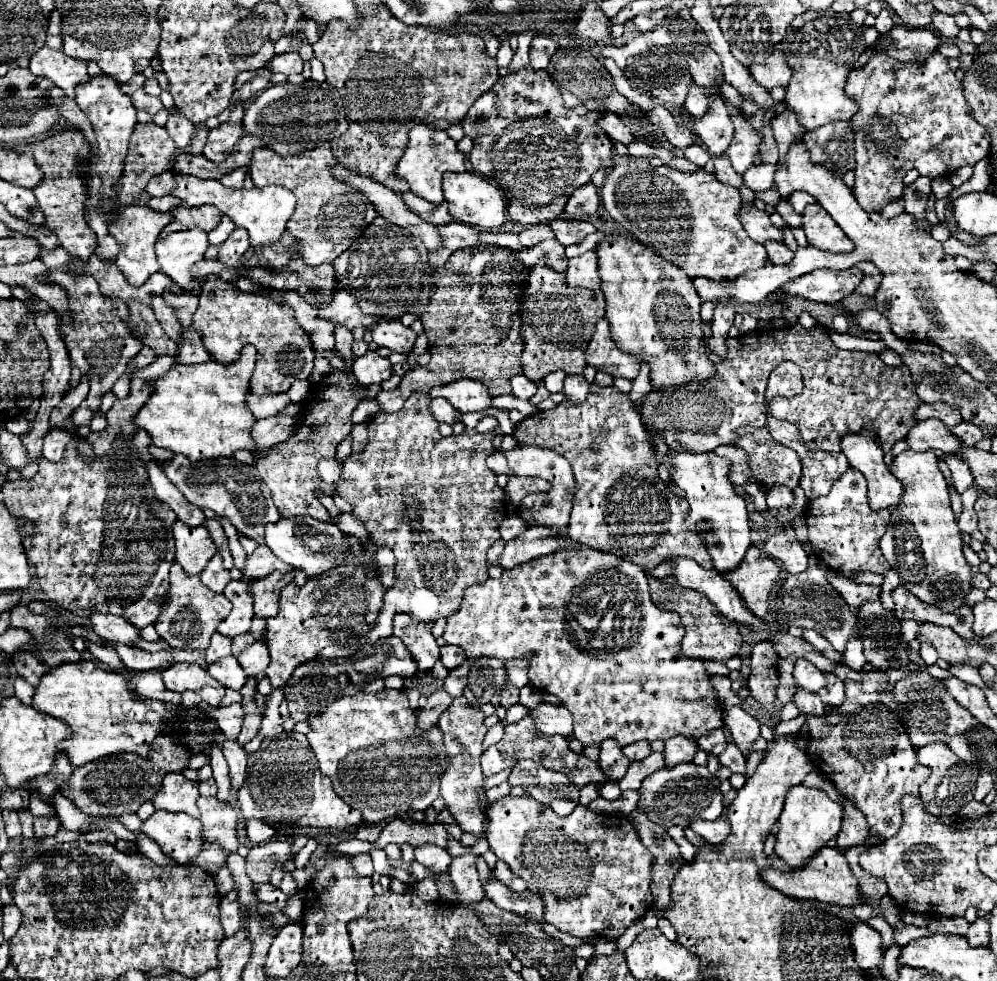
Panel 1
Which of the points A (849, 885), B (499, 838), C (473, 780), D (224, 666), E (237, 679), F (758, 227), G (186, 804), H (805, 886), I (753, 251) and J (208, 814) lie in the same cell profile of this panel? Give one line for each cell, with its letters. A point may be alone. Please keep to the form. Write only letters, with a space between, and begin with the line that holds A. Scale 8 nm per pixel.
A H
B
C
D E
F
G
I
J

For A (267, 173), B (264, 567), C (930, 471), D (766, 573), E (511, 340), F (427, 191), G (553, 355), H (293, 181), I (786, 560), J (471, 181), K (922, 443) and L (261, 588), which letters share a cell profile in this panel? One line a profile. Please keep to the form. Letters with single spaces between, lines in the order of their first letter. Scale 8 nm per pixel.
A H
B
C
D
E
F
G
I
J
K
L

